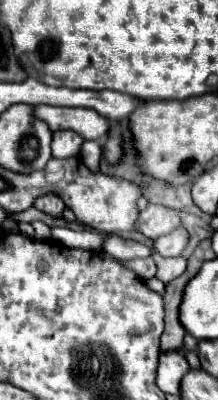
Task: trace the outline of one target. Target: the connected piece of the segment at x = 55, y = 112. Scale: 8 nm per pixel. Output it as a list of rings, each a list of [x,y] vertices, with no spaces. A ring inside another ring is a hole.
[[[36,105],[32,115],[36,119],[44,121],[50,127],[50,131],[72,129],[74,133],[82,135],[84,139],[94,139],[94,141],[102,141],[110,127],[108,119],[100,119],[100,115],[96,115],[96,111],[88,111],[82,107]]]

